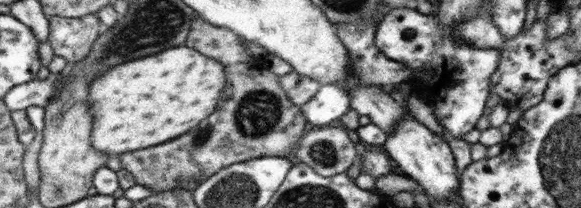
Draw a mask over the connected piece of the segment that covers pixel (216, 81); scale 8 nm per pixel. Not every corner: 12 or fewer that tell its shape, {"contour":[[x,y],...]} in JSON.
{"contour":[[190,47],[90,87],[94,149],[146,149],[216,109],[226,79]]}

